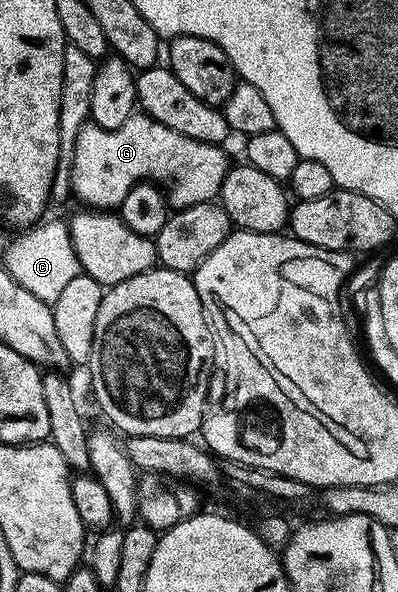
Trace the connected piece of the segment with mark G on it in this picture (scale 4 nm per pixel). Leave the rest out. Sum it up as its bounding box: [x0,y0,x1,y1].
[71,112,230,212]

